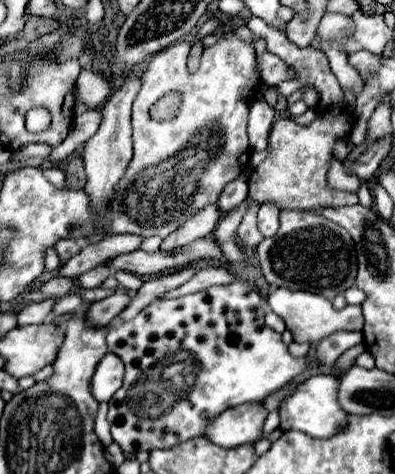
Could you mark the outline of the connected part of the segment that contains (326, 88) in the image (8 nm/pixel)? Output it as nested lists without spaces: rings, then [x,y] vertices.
[[[252,16],[252,18],[248,20],[248,28],[250,28],[256,36],[260,36],[260,38],[266,40],[266,50],[270,50],[272,54],[280,56],[290,68],[296,70],[296,74],[298,74],[296,80],[292,80],[292,82],[282,82],[282,84],[278,86],[278,92],[280,92],[284,98],[288,98],[292,92],[296,92],[302,84],[308,84],[308,82],[310,82],[310,84],[316,86],[316,90],[322,94],[322,108],[324,108],[324,110],[332,110],[332,114],[342,110],[342,98],[344,98],[344,94],[342,94],[342,88],[340,88],[336,76],[332,74],[332,70],[330,70],[330,66],[328,66],[326,54],[324,54],[322,50],[312,50],[312,46],[298,48],[294,42],[290,42],[290,40],[286,38],[286,34],[284,34],[282,30],[276,30],[274,26],[268,26],[266,22],[262,22],[262,18],[256,18],[256,16]]]

